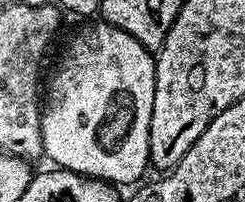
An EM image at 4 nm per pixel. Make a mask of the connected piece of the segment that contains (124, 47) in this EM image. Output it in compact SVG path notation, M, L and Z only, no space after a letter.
M97 21L97 26L88 26L68 47L52 74L52 79L46 82L46 97L42 102L42 113L40 115L40 127L42 128L42 144L44 154L49 158L49 163L55 164L59 169L72 170L76 174L83 174L85 178L98 178L105 182L121 184L120 182L136 182L144 174L144 169L149 169L148 153L150 152L150 112L154 112L155 92L155 68L156 58L153 51L147 50L134 36L128 32L122 32L122 28L114 28L107 22Z

